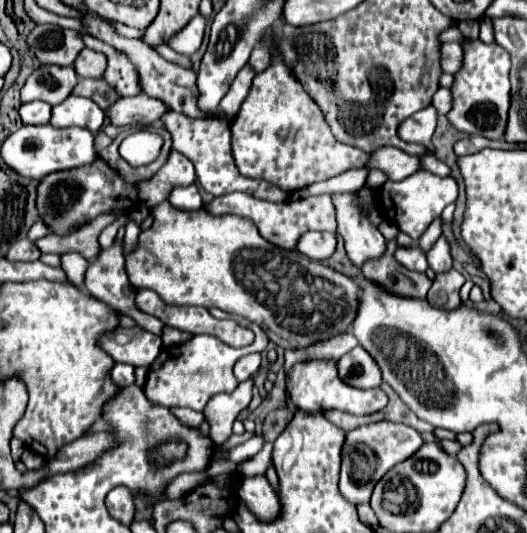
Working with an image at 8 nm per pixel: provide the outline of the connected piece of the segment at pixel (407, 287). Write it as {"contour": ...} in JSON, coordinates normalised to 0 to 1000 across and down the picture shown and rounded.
{"contour":[[[751,448],[736,452],[732,471],[721,486],[698,486],[687,497],[691,520],[725,531],[729,538],[736,538],[736,546],[751,546],[751,553],[808,557],[812,542],[820,538],[820,523],[808,512],[778,508],[759,493],[751,493],[748,467],[751,467]]]}

